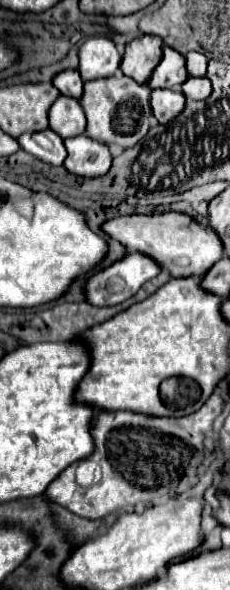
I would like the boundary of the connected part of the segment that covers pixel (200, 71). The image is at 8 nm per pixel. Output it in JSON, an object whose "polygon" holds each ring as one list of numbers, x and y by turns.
{"polygon":[[189,51,187,55,187,73,193,77,205,77,207,73,207,57,197,51]]}

